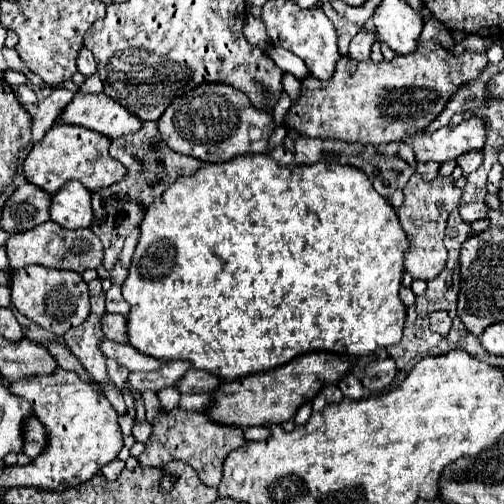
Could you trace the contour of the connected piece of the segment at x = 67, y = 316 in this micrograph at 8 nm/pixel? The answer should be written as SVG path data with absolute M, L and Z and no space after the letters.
M25 266L13 274L11 300L15 308L29 320L63 336L67 330L79 326L89 314L89 290L81 274L71 270L57 270L47 266Z

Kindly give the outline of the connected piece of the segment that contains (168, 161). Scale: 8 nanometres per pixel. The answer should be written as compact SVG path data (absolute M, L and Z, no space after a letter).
M143 122L143 128L139 132L127 134L119 140L111 140L109 154L127 168L127 174L115 186L93 192L95 220L91 224L91 230L101 238L105 246L103 258L105 270L111 270L115 266L125 238L141 224L149 204L155 198L159 198L165 192L165 188L179 176L193 174L197 168L201 168L199 160L169 150L161 138L155 138L155 130L157 130L155 122Z

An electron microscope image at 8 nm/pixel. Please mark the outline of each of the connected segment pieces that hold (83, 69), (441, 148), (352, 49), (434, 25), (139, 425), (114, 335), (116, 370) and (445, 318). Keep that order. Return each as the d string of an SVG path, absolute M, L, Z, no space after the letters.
M85 48L85 50L79 52L79 56L77 56L77 68L79 68L79 72L85 74L85 76L91 76L91 74L97 72L97 66L95 66L95 60L93 60L91 50Z
M473 116L463 120L459 126L445 126L431 134L419 132L405 138L405 142L415 150L415 158L419 162L447 162L465 152L483 150L483 142L487 142L487 122Z
M359 30L357 36L351 40L349 44L349 58L355 60L369 60L369 52L371 52L371 44L377 40L375 32L367 32L367 30Z
M435 18L425 20L423 34L419 36L419 44L423 44L423 42L435 42L447 50L453 50L453 46L455 46L455 38L451 36L451 32L441 22L437 22Z
M135 422L135 428L133 428L133 436L137 442L145 442L147 438L151 438L151 424L149 422Z
M105 314L103 316L103 332L105 332L105 338L109 338L109 340L123 342L123 344L129 342L127 318L121 314Z
M107 359L106 361L107 373L109 379L118 387L122 388L123 384L127 381L129 376L129 371L117 364L113 359Z
M445 310L433 312L433 314L431 314L431 330L445 336L445 334L451 330L451 316L449 316Z

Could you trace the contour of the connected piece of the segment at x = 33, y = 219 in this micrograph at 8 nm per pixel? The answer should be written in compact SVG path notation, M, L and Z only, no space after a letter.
M31 182L19 186L1 214L1 228L9 234L25 232L47 222L51 208L51 196L45 190L39 190Z

